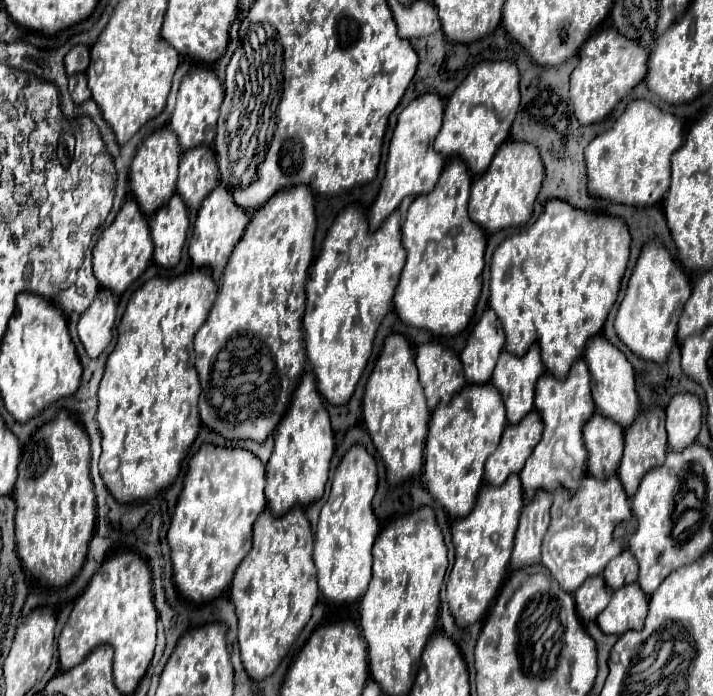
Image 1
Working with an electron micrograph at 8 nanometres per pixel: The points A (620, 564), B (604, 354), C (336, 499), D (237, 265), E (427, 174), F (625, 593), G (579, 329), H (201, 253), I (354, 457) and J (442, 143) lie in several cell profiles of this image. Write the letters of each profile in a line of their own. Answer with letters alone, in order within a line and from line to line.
A
B
C I
D
E
F
G
H
J

